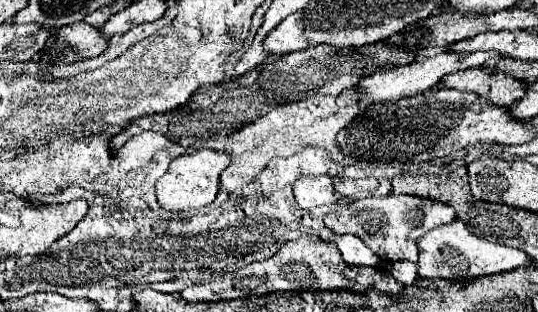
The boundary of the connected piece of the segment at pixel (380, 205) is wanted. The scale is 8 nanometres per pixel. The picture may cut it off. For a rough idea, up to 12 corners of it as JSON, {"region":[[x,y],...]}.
{"region":[[368,196],[332,214],[382,260],[418,260],[416,240],[456,218],[418,196]]}

